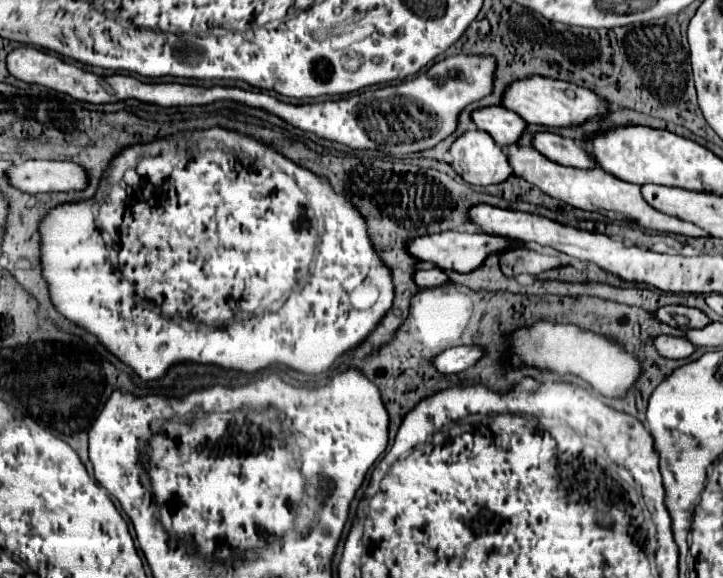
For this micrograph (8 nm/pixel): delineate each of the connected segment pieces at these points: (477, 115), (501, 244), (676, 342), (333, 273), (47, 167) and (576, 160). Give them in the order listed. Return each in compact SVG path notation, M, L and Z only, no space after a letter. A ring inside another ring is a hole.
M502 106L476 108L470 116L472 116L472 122L480 130L486 130L496 140L498 146L516 142L526 126L526 122L516 112L506 110Z
M442 232L442 234L432 234L432 236L420 236L416 240L410 242L410 254L416 256L422 262L434 262L438 264L442 270L456 270L456 272L472 272L476 270L484 258L488 258L490 254L498 254L508 250L512 244L516 244L510 238L502 238L502 236L494 236L494 234L468 234L468 232Z
M656 336L652 338L654 348L658 350L658 354L662 354L664 358L688 358L694 352L694 344L690 344L686 338L676 338L676 336Z
M212 126L212 128L174 134L150 143L128 146L111 160L106 176L101 179L99 190L95 195L102 200L66 202L66 206L64 204L52 206L42 216L38 224L42 278L48 286L50 302L54 302L54 308L72 324L78 324L86 332L94 334L98 342L110 354L114 354L122 364L130 366L142 382L160 380L170 372L170 368L178 364L216 366L222 372L242 372L242 374L254 374L266 370L268 366L278 364L306 376L316 376L326 372L336 362L338 356L346 354L352 348L358 348L374 332L374 328L378 328L386 312L392 308L394 302L392 268L380 258L380 252L376 252L362 212L354 208L354 204L350 204L346 196L338 194L330 186L330 180L290 162L280 152L276 152L270 146L266 148L260 140L256 140L250 134L242 134L238 130L222 126ZM110 254L114 254L116 260L110 260ZM360 284L370 286L370 290L378 290L376 302L366 310L358 310L350 304L350 292Z
M26 160L20 164L12 164L6 170L6 180L10 186L30 194L68 192L84 190L86 172L74 162Z
M536 132L532 136L532 146L542 152L552 162L564 164L564 166L576 166L576 168L592 168L596 166L592 156L578 146L574 140L558 136L554 132Z

